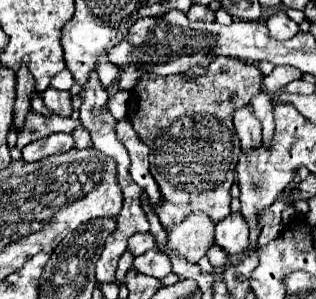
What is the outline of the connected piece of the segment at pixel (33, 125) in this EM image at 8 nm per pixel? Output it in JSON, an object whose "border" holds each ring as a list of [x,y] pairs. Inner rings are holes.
{"border":[[[30,112],[28,116],[28,122],[26,122],[26,128],[18,134],[18,142],[16,142],[16,148],[22,150],[26,144],[34,142],[34,140],[40,140],[40,138],[46,138],[54,132],[74,132],[74,128],[80,126],[79,119],[63,118],[60,116],[40,116],[36,112]]]}

